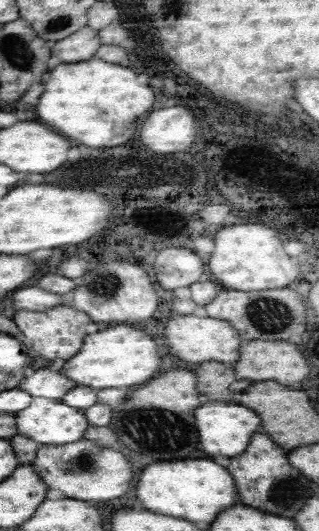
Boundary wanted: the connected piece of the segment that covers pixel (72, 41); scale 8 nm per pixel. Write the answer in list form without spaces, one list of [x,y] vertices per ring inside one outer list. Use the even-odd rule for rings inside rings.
[[[83,27],[83,31],[76,31],[50,47],[51,59],[47,61],[47,65],[53,69],[59,63],[87,61],[97,53],[99,45],[101,45],[99,33],[91,27]]]

